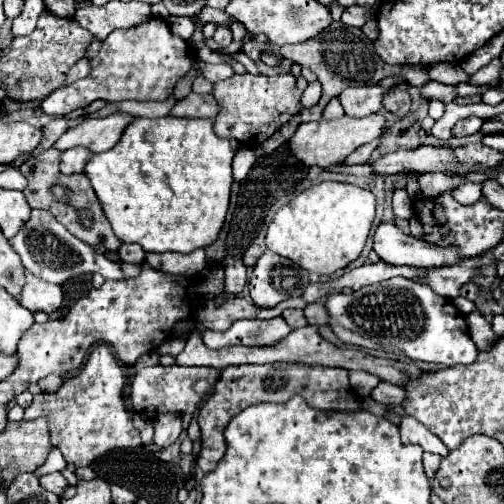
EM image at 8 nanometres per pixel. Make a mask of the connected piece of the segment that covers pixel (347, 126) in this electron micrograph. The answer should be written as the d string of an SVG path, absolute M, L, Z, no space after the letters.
M369 114L365 118L351 118L341 116L335 120L319 120L319 122L307 122L297 128L297 132L291 136L289 146L295 152L295 156L307 164L307 166L333 166L341 164L343 158L347 158L355 148L379 138L385 130L385 116L383 114Z

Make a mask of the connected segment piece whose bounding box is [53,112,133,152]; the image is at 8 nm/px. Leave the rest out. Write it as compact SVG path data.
M123 112L111 114L107 118L85 118L79 126L69 128L53 148L65 152L75 146L89 148L91 152L105 152L117 144L125 126L133 120L133 116L125 116Z

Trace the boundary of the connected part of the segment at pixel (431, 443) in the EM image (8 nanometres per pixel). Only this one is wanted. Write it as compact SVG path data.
M401 416L399 432L401 432L403 444L419 444L425 452L433 452L439 456L447 456L447 452L449 452L447 446L431 430L427 430L427 426L423 426L421 422L417 422L411 416Z

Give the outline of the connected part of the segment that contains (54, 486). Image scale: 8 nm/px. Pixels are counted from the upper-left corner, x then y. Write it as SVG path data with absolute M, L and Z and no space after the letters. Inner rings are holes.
M53 472L53 474L45 474L39 478L41 486L53 494L63 494L65 488L67 488L67 480L61 476L61 472Z

